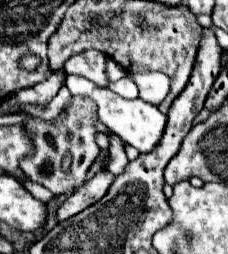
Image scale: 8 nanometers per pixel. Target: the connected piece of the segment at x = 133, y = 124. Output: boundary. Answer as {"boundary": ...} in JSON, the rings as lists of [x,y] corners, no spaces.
{"boundary":[[[76,74],[66,76],[66,86],[72,92],[72,96],[94,100],[96,106],[98,106],[98,118],[100,118],[100,122],[108,130],[112,130],[114,134],[118,134],[122,138],[122,142],[132,144],[138,152],[150,152],[156,146],[156,142],[160,140],[160,136],[164,132],[164,124],[166,124],[166,114],[162,114],[156,106],[146,104],[140,98],[126,100],[126,98],[118,96],[116,92],[112,92],[110,88],[100,88],[92,80],[88,80],[84,76],[76,76]]]}

